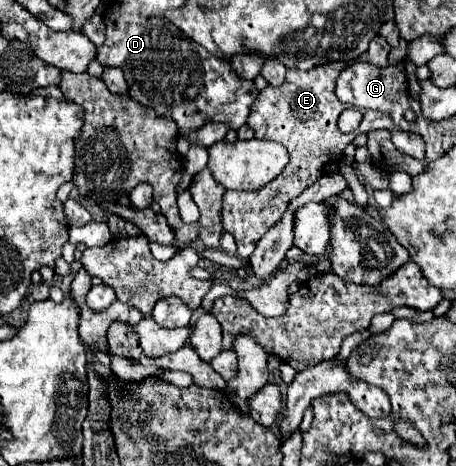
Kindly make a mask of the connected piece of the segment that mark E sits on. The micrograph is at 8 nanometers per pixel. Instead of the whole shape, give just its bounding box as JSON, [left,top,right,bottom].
[223,63,355,259]

